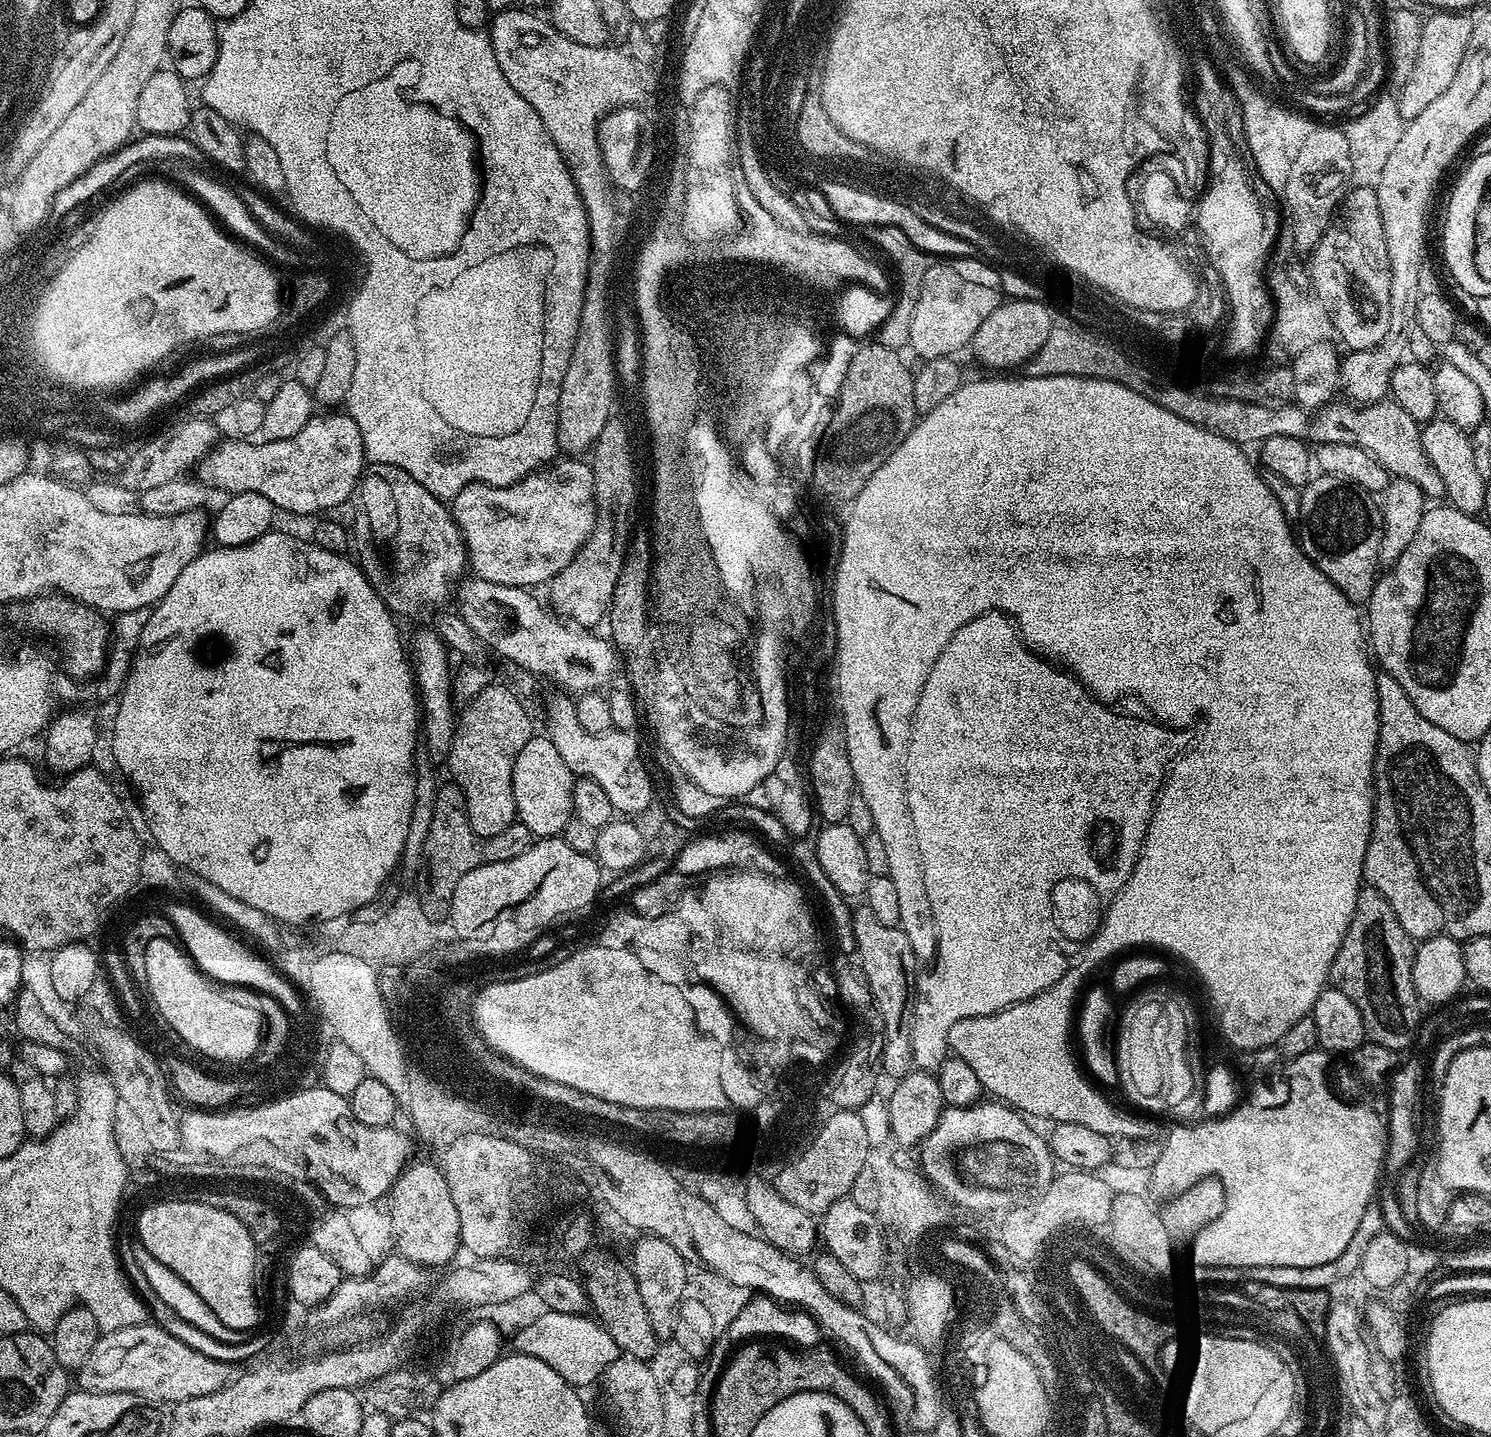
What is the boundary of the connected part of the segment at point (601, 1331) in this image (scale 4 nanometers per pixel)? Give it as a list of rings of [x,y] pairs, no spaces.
[[[541,1311],[529,1324],[521,1326],[512,1340],[521,1355],[546,1362],[575,1388],[583,1388],[601,1379],[607,1367],[622,1354],[599,1321],[587,1315],[559,1314],[558,1311]]]

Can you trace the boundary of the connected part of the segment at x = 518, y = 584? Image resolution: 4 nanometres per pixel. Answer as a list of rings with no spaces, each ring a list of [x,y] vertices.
[[[564,458],[547,470],[531,472],[509,488],[489,484],[471,484],[450,501],[452,516],[460,528],[468,548],[468,562],[479,579],[511,588],[535,589],[535,584],[547,585],[569,566],[580,548],[591,538],[598,521],[595,484],[591,463],[580,458]]]

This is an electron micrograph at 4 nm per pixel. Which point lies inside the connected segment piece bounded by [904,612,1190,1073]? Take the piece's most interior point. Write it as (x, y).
(1010, 758)

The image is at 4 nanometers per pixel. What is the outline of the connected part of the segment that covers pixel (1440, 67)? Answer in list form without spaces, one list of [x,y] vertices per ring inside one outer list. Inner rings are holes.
[[[1440,10],[1424,20],[1421,45],[1418,46],[1418,61],[1406,86],[1398,94],[1397,115],[1403,121],[1419,116],[1437,97],[1448,90],[1452,79],[1460,68],[1460,62],[1467,50],[1472,36],[1473,22],[1464,12]]]

